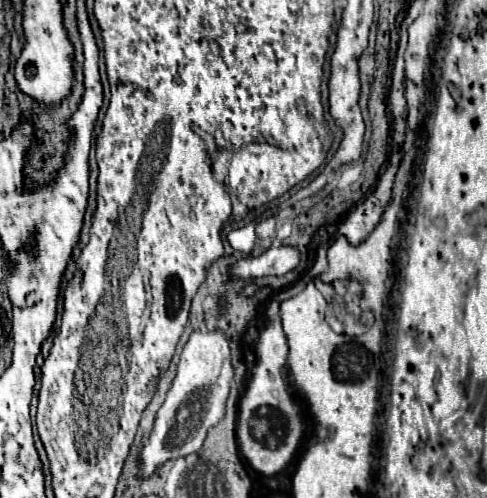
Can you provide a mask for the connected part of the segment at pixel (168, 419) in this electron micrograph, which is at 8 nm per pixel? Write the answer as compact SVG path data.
M193 332L183 348L177 376L155 416L153 430L141 448L137 478L151 478L159 466L171 458L177 458L177 454L189 456L201 450L207 430L223 418L231 380L233 368L229 362L229 342L223 332Z

